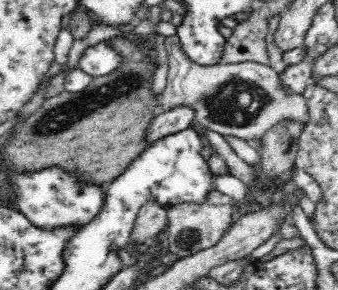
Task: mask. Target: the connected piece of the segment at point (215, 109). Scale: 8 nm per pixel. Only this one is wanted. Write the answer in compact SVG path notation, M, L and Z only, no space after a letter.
M177 35L164 41L169 60L167 84L160 96L159 111L180 106L194 110L194 121L222 135L234 135L248 141L261 138L271 127L284 119L307 123L306 98L298 94L284 94L278 72L255 61L244 63L200 65L192 61L182 49Z

